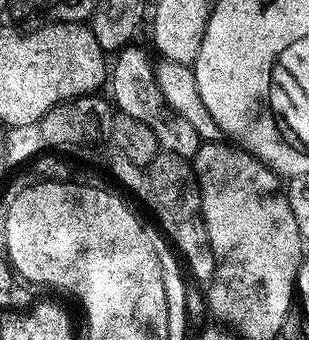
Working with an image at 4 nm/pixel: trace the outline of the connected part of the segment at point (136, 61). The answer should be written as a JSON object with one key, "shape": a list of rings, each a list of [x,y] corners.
{"shape":[[[126,46],[116,53],[114,62],[111,64],[111,84],[113,80],[112,103],[117,112],[131,114],[139,122],[145,123],[155,134],[162,150],[171,154],[179,154],[191,158],[196,152],[200,152],[203,143],[199,134],[191,127],[191,122],[183,118],[178,112],[165,101],[163,94],[157,85],[157,73],[154,61],[149,61],[149,56],[141,48]]]}

